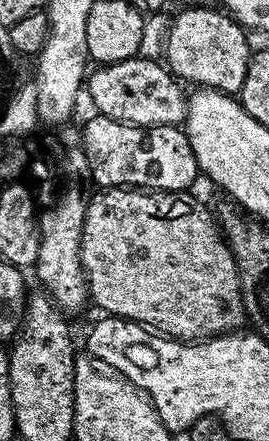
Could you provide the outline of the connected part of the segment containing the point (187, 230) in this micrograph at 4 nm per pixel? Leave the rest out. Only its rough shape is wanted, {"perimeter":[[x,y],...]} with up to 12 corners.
{"perimeter":[[193,192],[86,203],[103,314],[193,343],[247,324],[238,268]]}

